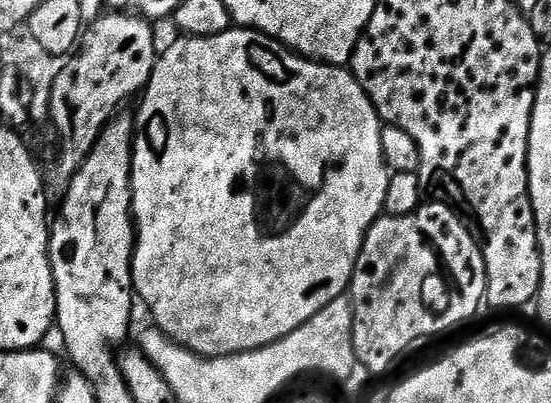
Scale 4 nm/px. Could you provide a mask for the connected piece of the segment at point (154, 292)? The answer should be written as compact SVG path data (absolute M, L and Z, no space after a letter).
M230 26L230 28L229 28L229 29L228 29L228 30L226 30L226 31L225 31L225 32L224 32L224 33L223 33L223 34L215 34L215 35L214 35L214 36L187 36L187 35L182 35L182 36L181 36L181 37L180 37L180 38L177 38L177 39L181 39L181 40L177 40L177 41L175 41L175 42L174 42L174 44L173 44L173 45L171 45L171 46L170 46L170 48L169 48L169 49L167 49L167 50L166 50L166 52L165 52L165 49L164 49L164 51L162 51L162 52L161 52L161 53L160 53L160 55L158 55L158 58L157 58L157 65L155 65L155 67L154 67L154 68L153 68L153 73L152 73L152 74L151 74L151 78L150 78L150 79L149 79L149 82L148 82L148 84L146 84L146 85L145 85L145 87L144 87L144 89L143 89L143 95L142 95L142 96L141 96L141 97L140 97L140 99L141 99L141 98L142 98L142 100L141 100L141 109L139 109L139 110L138 110L138 112L137 112L137 126L136 126L136 122L135 122L135 128L136 128L136 131L137 131L137 128L138 128L138 130L139 130L139 131L141 131L141 137L139 137L139 138L138 138L138 140L137 140L137 137L136 137L136 139L134 139L134 140L133 140L133 141L132 141L132 172L131 172L131 174L130 174L130 186L131 186L131 188L132 188L132 193L133 193L133 201L132 201L132 214L133 214L133 222L134 222L134 225L135 225L135 247L134 247L134 250L133 250L133 259L132 259L132 261L131 261L131 267L132 267L132 270L133 270L133 291L134 291L134 293L136 293L136 295L137 295L137 296L138 296L138 297L139 297L139 300L140 300L140 303L141 303L141 300L142 300L142 302L143 302L143 303L145 303L145 304L146 304L146 306L147 306L147 307L149 307L149 312L150 312L150 314L151 314L151 315L153 315L153 320L152 320L152 323L153 323L153 324L154 324L154 325L156 325L156 327L158 327L158 328L160 328L160 329L161 329L161 331L162 331L162 332L164 332L164 333L165 333L165 335L166 335L166 336L168 336L168 337L169 337L169 339L171 339L171 340L174 340L174 341L175 341L175 342L176 342L176 343L177 343L177 344L180 344L180 345L181 345L181 347L183 347L183 348L188 348L188 349L189 349L189 351L190 351L190 352L195 352L195 353L197 353L197 355L199 355L199 356L207 356L207 357L211 357L211 356L230 356L230 354L231 354L231 353L233 353L233 352L250 352L250 351L251 351L251 350L253 350L253 349L255 349L255 348L262 348L262 347L263 347L263 346L267 346L267 345L268 345L268 344L274 344L274 343L275 343L275 342L276 342L276 340L282 340L282 338L283 338L283 337L285 337L285 336L286 336L286 335L287 335L287 334L289 334L289 333L291 333L291 332L294 332L294 330L296 330L296 329L297 329L297 328L298 328L298 327L299 327L299 326L301 326L301 325L303 325L303 324L306 324L306 323L307 323L307 321L309 321L309 320L310 320L310 319L311 319L311 317L312 317L312 316L314 316L314 315L315 315L315 314L319 314L319 313L320 313L320 312L321 312L321 311L322 311L322 310L324 310L324 309L325 309L325 307L327 307L327 305L329 305L329 304L335 304L335 303L338 303L338 301L340 301L340 300L341 300L341 299L342 299L342 297L344 297L344 296L345 296L345 295L346 295L346 293L348 293L348 290L349 290L349 281L350 281L350 280L352 280L352 278L353 278L353 268L354 268L354 267L355 267L355 265L357 265L357 255L359 255L359 253L361 253L361 247L362 247L362 246L363 246L363 242L364 242L364 241L365 241L365 236L366 236L366 234L368 234L368 233L369 233L369 227L371 227L371 226L372 226L372 224L374 224L374 223L375 223L375 222L376 222L376 220L377 220L377 219L379 219L379 217L380 217L380 216L381 216L381 215L382 215L382 212L383 212L383 209L384 209L384 206L385 206L385 199L386 199L386 198L387 198L387 186L388 186L388 185L389 185L389 176L388 176L388 175L387 175L387 169L386 169L386 167L385 167L385 159L384 159L384 158L383 158L383 146L382 146L382 145L381 145L381 129L382 129L382 127L383 127L383 121L382 121L382 119L381 119L381 117L380 117L380 116L378 116L378 115L377 115L377 111L376 111L376 110L375 110L375 106L374 106L374 105L373 105L373 103L371 103L371 102L370 102L370 101L369 101L369 95L368 95L368 94L367 94L367 93L366 93L366 92L365 92L365 88L364 88L364 87L363 87L363 86L362 86L362 85L361 85L361 83L360 83L360 82L359 82L359 81L357 81L357 79L356 79L356 78L355 78L355 77L353 77L353 73L352 73L352 71L350 71L350 69L349 69L349 68L348 68L348 67L345 67L345 66L338 66L338 65L335 65L335 64L322 64L322 63L321 63L321 61L320 61L320 60L310 60L310 59L308 59L308 58L306 58L306 57L304 57L304 56L302 56L302 55L300 55L300 54L298 54L298 53L296 53L296 52L294 52L294 51L292 51L292 50L290 50L290 49L288 49L288 48L286 48L286 47L285 47L285 45L283 45L283 44L280 44L280 42L279 42L279 41L278 41L278 40L272 40L272 39L271 39L271 38L270 38L270 37L269 37L269 36L265 36L265 35L264 35L264 34L262 34L262 33L261 33L261 32L254 32L254 31L253 31L253 29L251 29L251 28L242 28L242 27L240 27L240 26Z

